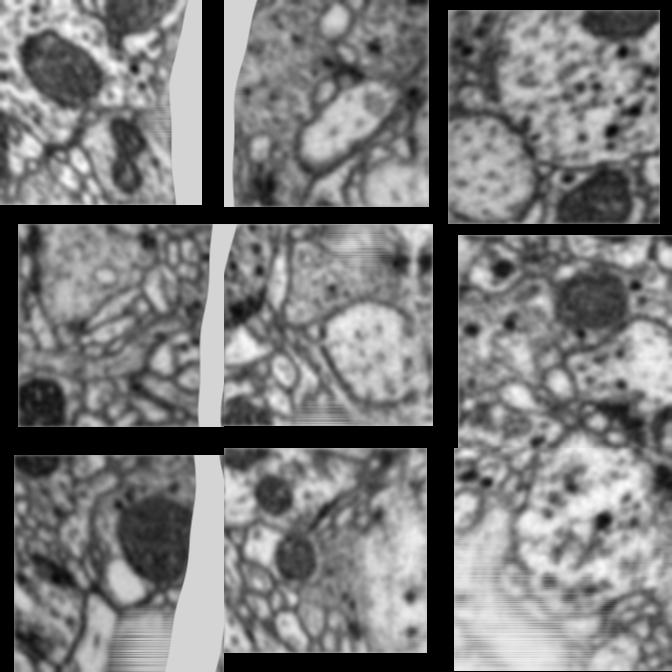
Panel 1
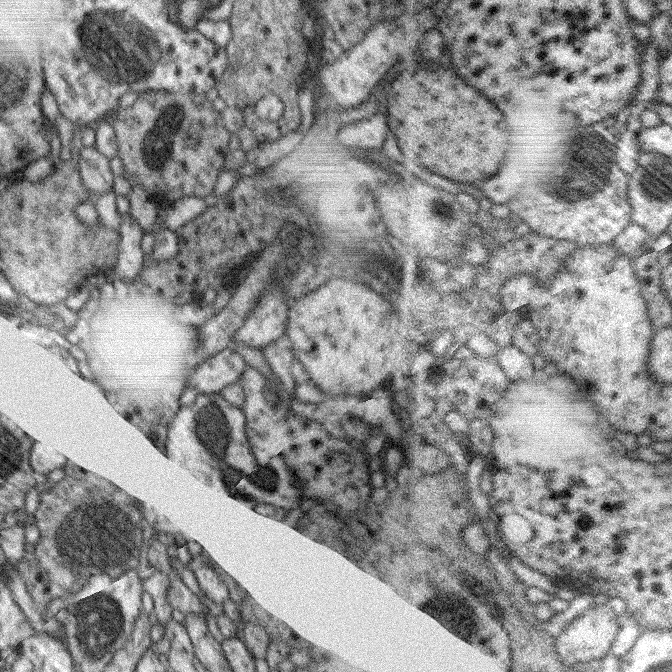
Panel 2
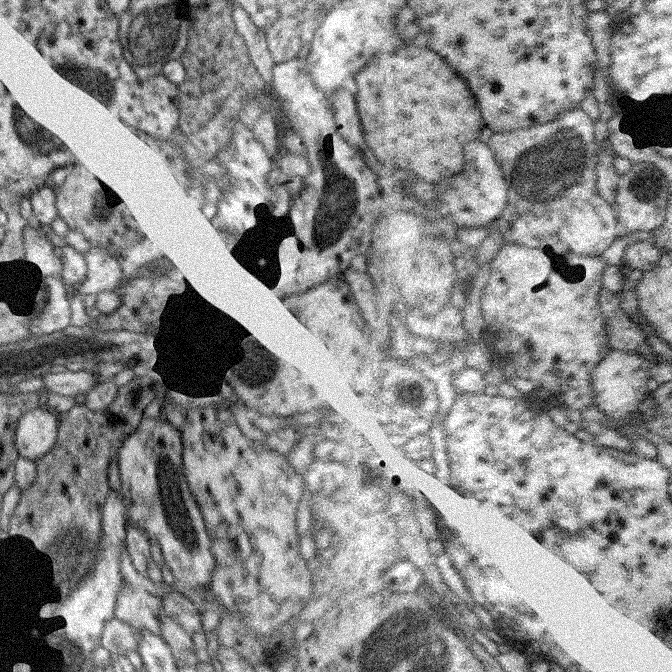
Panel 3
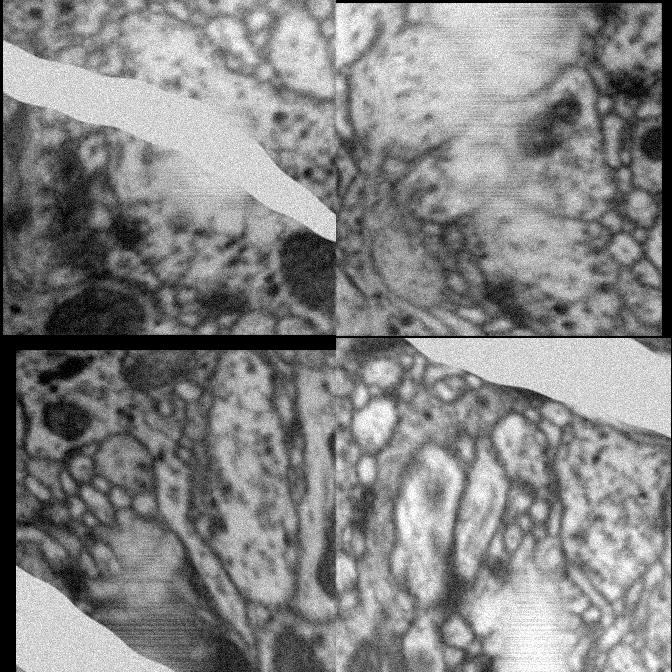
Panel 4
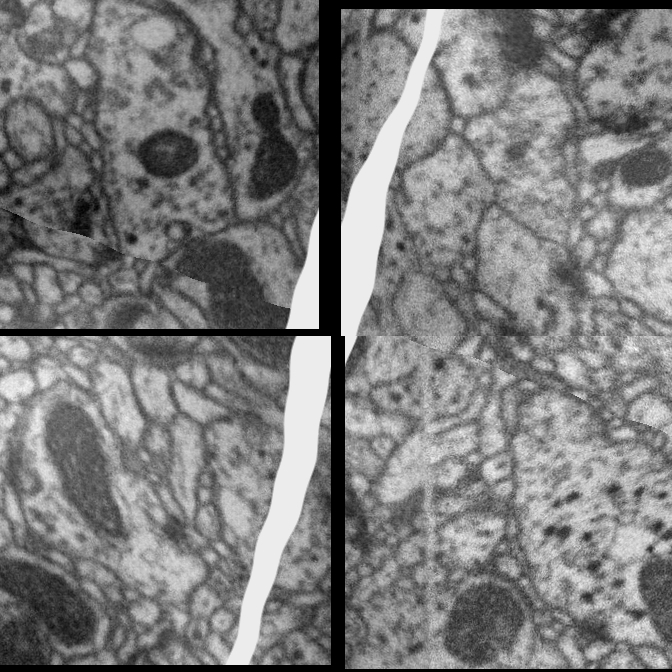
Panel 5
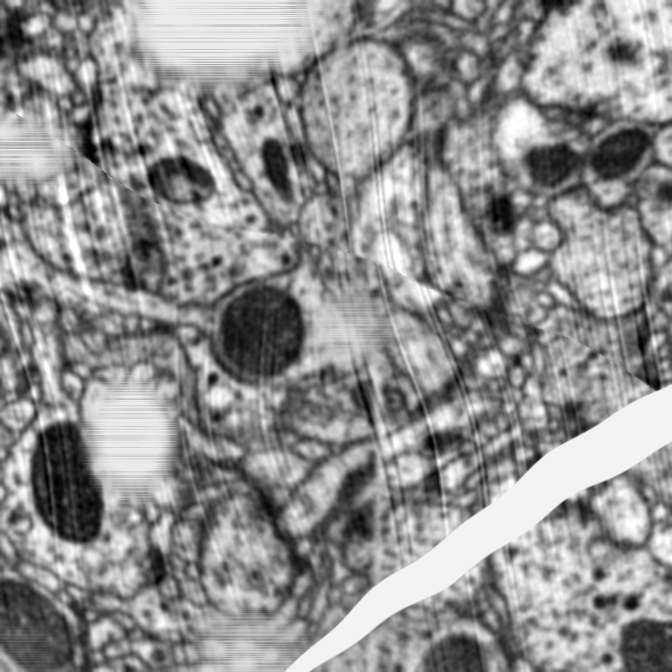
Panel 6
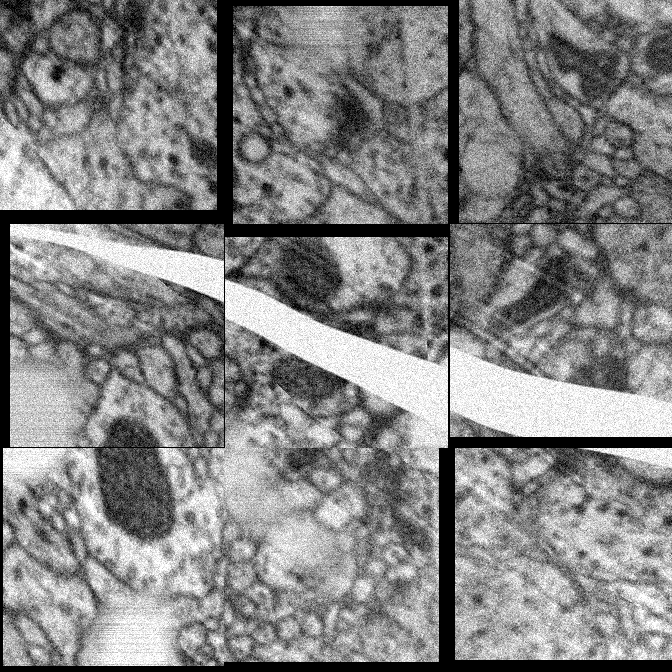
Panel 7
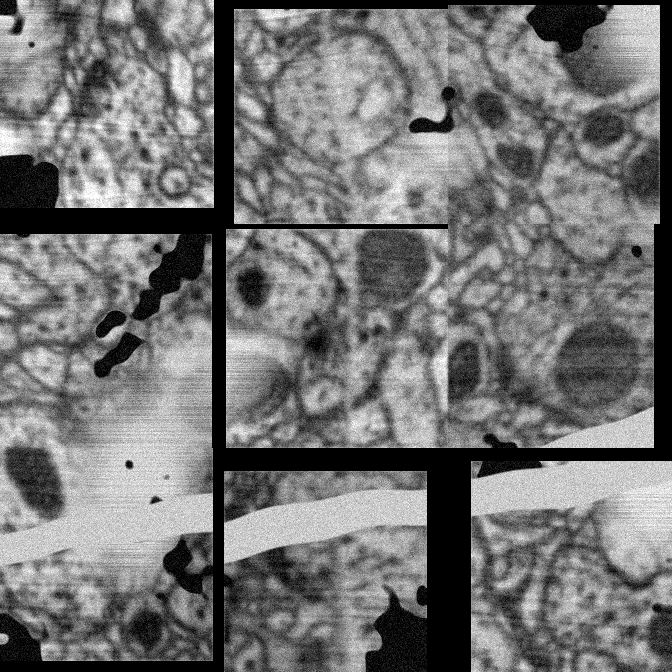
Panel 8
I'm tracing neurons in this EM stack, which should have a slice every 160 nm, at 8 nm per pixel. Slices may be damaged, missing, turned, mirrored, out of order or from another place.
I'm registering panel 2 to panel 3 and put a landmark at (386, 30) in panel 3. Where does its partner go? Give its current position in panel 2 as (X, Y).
(411, 42)

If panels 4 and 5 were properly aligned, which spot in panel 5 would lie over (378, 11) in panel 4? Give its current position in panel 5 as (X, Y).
(352, 21)

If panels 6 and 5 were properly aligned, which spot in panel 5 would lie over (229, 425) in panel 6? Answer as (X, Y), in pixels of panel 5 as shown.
(259, 407)

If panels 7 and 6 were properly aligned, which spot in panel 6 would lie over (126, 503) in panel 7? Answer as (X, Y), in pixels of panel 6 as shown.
(45, 505)

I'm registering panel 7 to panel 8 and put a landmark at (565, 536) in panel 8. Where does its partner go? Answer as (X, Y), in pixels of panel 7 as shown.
(592, 470)

